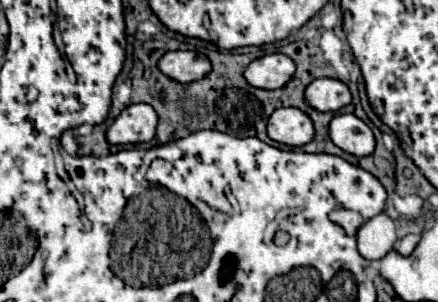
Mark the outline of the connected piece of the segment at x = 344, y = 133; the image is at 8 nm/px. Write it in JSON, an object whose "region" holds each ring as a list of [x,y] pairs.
{"region":[[[337,114],[329,124],[329,136],[335,146],[353,156],[369,156],[375,150],[371,128],[355,114]]]}

